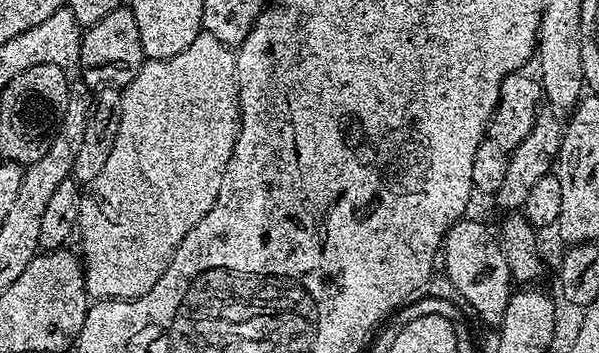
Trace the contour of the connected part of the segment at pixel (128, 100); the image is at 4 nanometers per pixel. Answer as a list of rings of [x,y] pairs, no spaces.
[[[202,32],[199,36],[195,36],[195,40],[191,44],[187,44],[187,48],[183,48],[183,52],[179,52],[179,56],[146,61],[145,65],[141,67],[139,76],[135,76],[135,80],[131,80],[131,84],[124,87],[121,102],[119,136],[115,136],[115,148],[111,148],[111,156],[107,156],[107,165],[103,168],[103,172],[99,172],[99,176],[88,187],[81,204],[79,238],[81,234],[82,251],[80,250],[80,253],[83,255],[83,265],[85,267],[85,286],[89,290],[90,299],[93,300],[132,300],[141,298],[147,292],[151,292],[151,288],[155,288],[159,276],[163,276],[163,272],[169,266],[169,261],[175,256],[175,248],[179,248],[183,236],[187,236],[187,232],[191,232],[191,228],[195,228],[199,224],[199,220],[203,220],[203,216],[207,216],[207,212],[211,212],[211,208],[219,196],[219,187],[223,184],[223,172],[227,172],[227,164],[231,160],[231,152],[235,148],[235,140],[238,138],[239,128],[241,127],[241,105],[239,104],[239,84],[237,83],[237,55],[230,47],[224,46],[219,40],[215,40],[215,36]]]

